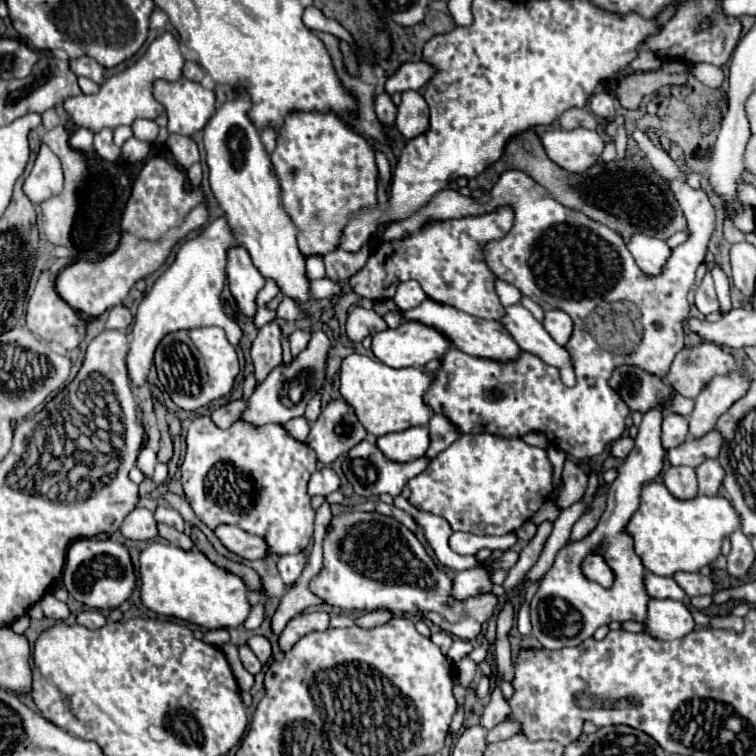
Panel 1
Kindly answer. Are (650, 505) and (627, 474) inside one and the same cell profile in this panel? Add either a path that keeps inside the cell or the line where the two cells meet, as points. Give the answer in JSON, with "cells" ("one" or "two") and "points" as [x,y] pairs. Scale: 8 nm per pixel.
{"cells":"two","points":[[646,569],[642,560],[634,551],[634,540],[630,533],[628,533],[627,526],[632,515],[636,513],[640,506],[642,487],[656,479]]}

